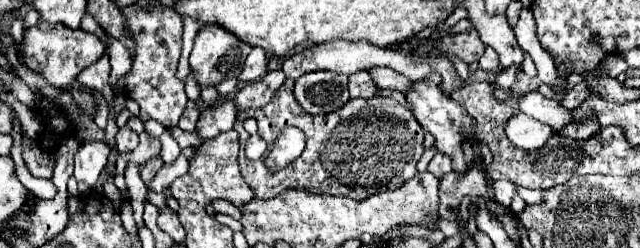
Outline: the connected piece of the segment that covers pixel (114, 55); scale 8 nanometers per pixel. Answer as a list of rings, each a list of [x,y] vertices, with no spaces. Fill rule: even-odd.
[[[110,35],[108,37],[110,38],[108,49],[110,51],[111,65],[109,84],[114,89],[121,75],[124,75],[124,73],[127,73],[131,69],[132,59],[128,50],[118,40],[112,38]]]

